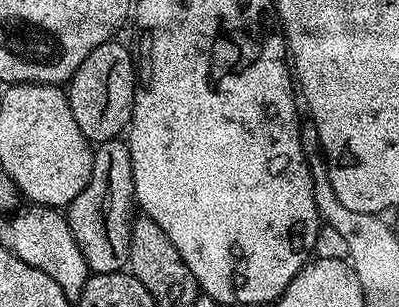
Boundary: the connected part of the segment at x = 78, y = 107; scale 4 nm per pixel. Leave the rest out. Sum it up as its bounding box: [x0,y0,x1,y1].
[68,40,136,144]

